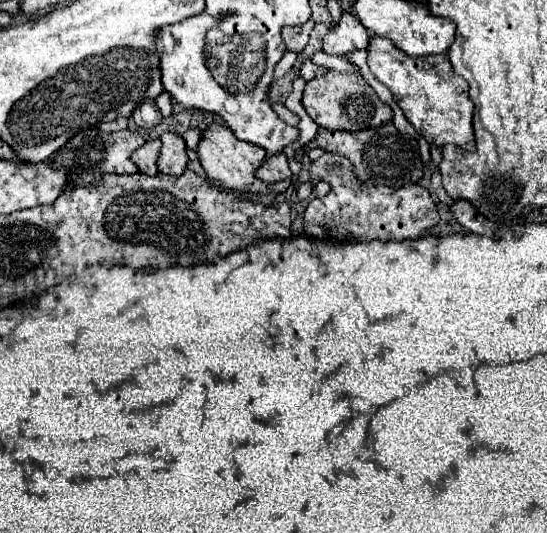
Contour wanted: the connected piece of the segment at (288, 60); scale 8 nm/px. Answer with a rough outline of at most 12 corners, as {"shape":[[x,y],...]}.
{"shape":[[290,50],[276,64],[274,76],[282,78],[292,70],[296,52]]}

